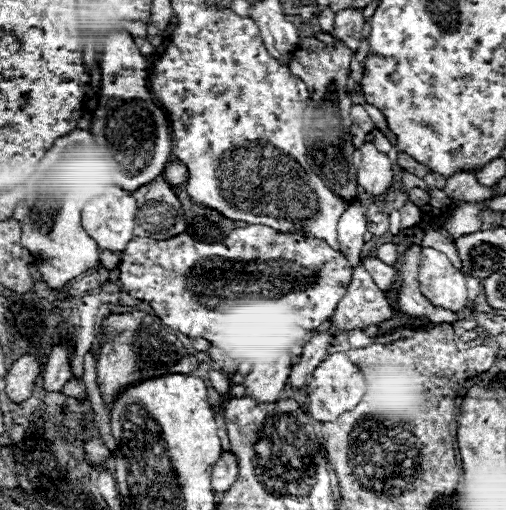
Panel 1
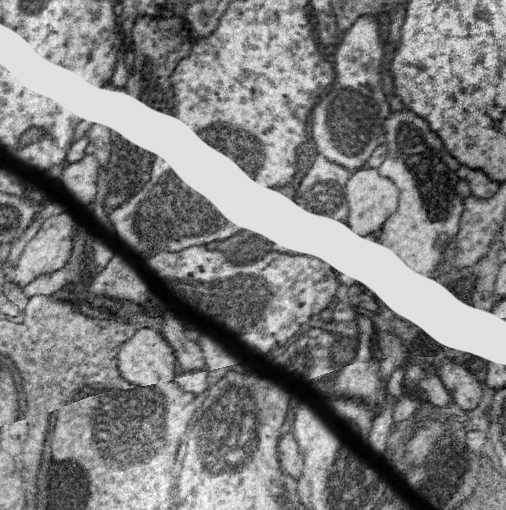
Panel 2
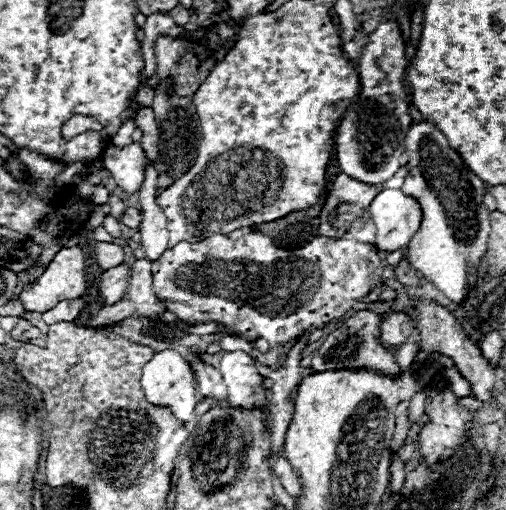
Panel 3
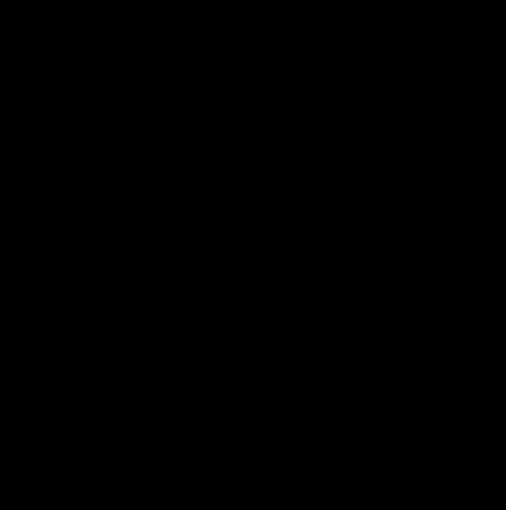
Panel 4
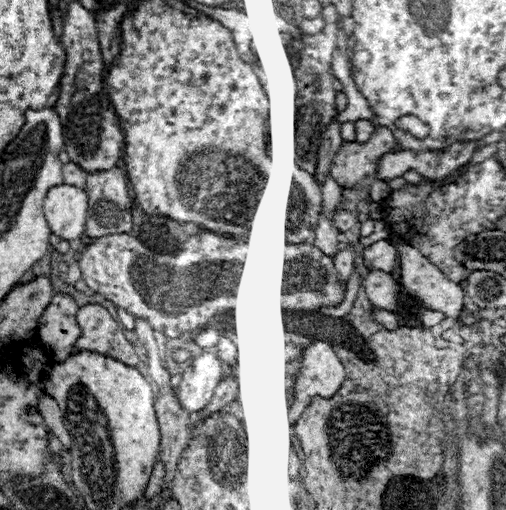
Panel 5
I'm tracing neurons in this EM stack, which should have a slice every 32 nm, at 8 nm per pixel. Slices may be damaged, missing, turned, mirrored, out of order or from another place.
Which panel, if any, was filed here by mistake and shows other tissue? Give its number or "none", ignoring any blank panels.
none

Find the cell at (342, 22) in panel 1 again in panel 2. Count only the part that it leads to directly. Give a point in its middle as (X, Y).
(137, 2)

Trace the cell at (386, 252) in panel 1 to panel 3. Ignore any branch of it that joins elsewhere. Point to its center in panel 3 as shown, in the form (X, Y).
(108, 255)

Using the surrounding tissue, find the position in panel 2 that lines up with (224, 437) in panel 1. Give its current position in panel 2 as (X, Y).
(292, 412)

